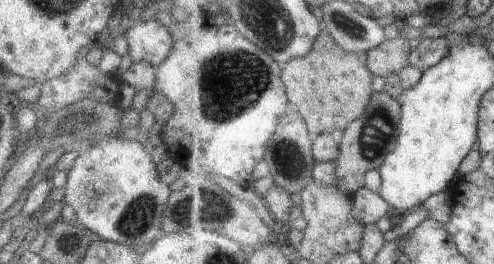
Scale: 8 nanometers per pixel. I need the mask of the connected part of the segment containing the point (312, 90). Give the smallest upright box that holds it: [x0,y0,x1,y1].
[284,30,374,133]

